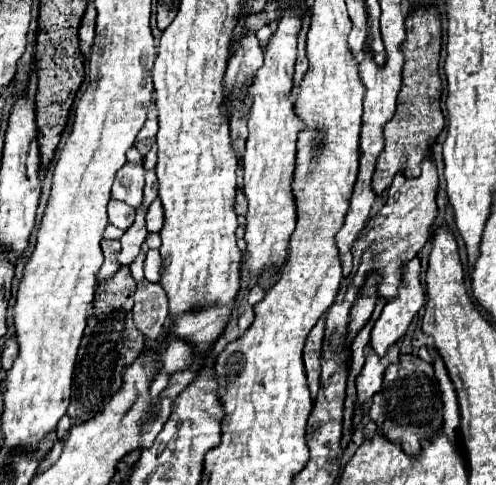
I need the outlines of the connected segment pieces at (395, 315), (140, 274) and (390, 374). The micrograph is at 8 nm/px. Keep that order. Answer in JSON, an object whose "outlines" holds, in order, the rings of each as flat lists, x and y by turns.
{"outlines":[[[418,257,406,263,402,271,404,271,404,277,402,277,402,287,398,289,398,295,384,305,382,315,374,323,370,333,370,347,376,351,378,357,384,357,388,347,394,345,406,333,410,321,424,305]],[[146,249,130,265,130,273,132,273,132,277,134,277,136,283,140,283,144,279,144,259,146,259]],[[400,355,400,361,386,369,384,385,372,397,368,415,382,435,392,439,392,443,398,443,410,457,414,457,422,449,420,439,434,439,442,433,442,409,442,393,432,365,414,355]]]}

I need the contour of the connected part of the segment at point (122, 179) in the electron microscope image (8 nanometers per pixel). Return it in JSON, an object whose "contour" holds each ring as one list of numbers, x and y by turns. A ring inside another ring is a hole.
{"contour":[[144,161,126,163,118,173,112,185,112,197,124,201,138,209,142,205,142,189,144,189]]}

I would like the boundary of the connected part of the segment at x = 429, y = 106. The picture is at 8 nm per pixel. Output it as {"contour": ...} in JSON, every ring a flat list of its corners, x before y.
{"contour":[[430,7,430,9,416,9,414,13,410,13,406,17,406,41,402,43,404,69,402,69,402,89,398,95,398,107,396,115,384,125,386,147,378,157,372,179,372,189,376,195,382,195,390,187,398,171,402,171,404,177,418,177,420,163,430,153,432,143,444,129,444,115,440,109,442,81,438,75,440,51,442,51,442,27,438,11]]}

